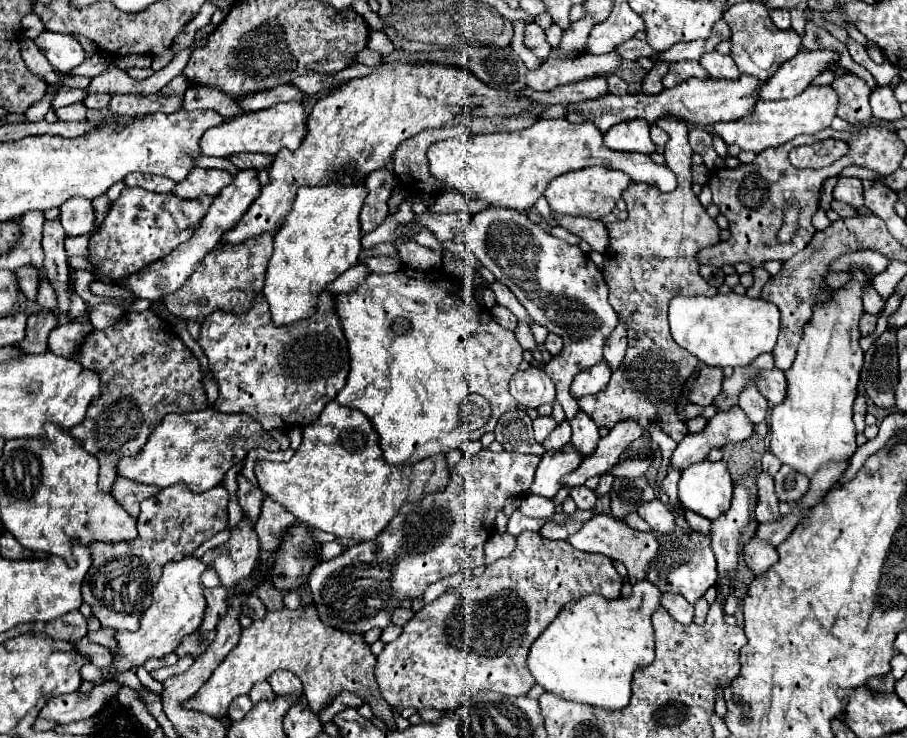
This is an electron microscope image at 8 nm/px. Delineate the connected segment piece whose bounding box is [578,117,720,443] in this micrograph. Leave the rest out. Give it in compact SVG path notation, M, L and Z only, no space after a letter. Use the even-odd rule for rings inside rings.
M666 117L666 119L660 119L658 125L670 137L668 143L664 145L664 157L666 157L666 165L678 177L678 187L672 193L660 193L652 185L630 183L622 195L626 201L626 207L628 207L628 219L606 225L606 229L610 233L610 247L604 253L604 257L606 257L604 279L610 287L610 305L614 307L618 317L622 321L626 321L626 325L628 325L628 351L626 351L624 363L612 373L608 387L596 395L580 397L578 405L584 413L588 413L588 417L596 425L604 425L604 427L612 429L616 423L622 423L624 419L636 419L644 433L648 433L648 427L654 423L678 443L682 439L682 433L688 433L686 425L678 419L678 411L676 411L678 397L682 395L686 381L696 371L698 359L694 355L690 355L688 351L680 349L676 345L676 341L672 339L670 329L668 329L668 303L676 295L716 295L718 293L716 287L708 285L702 279L702 275L698 271L700 261L696 255L700 249L720 243L720 227L706 213L706 209L700 205L698 197L692 193L692 175L690 175L692 149L688 145L686 123L676 119L676 117ZM648 353L654 353L660 359L654 359L654 357L650 359L650 357L646 357Z

